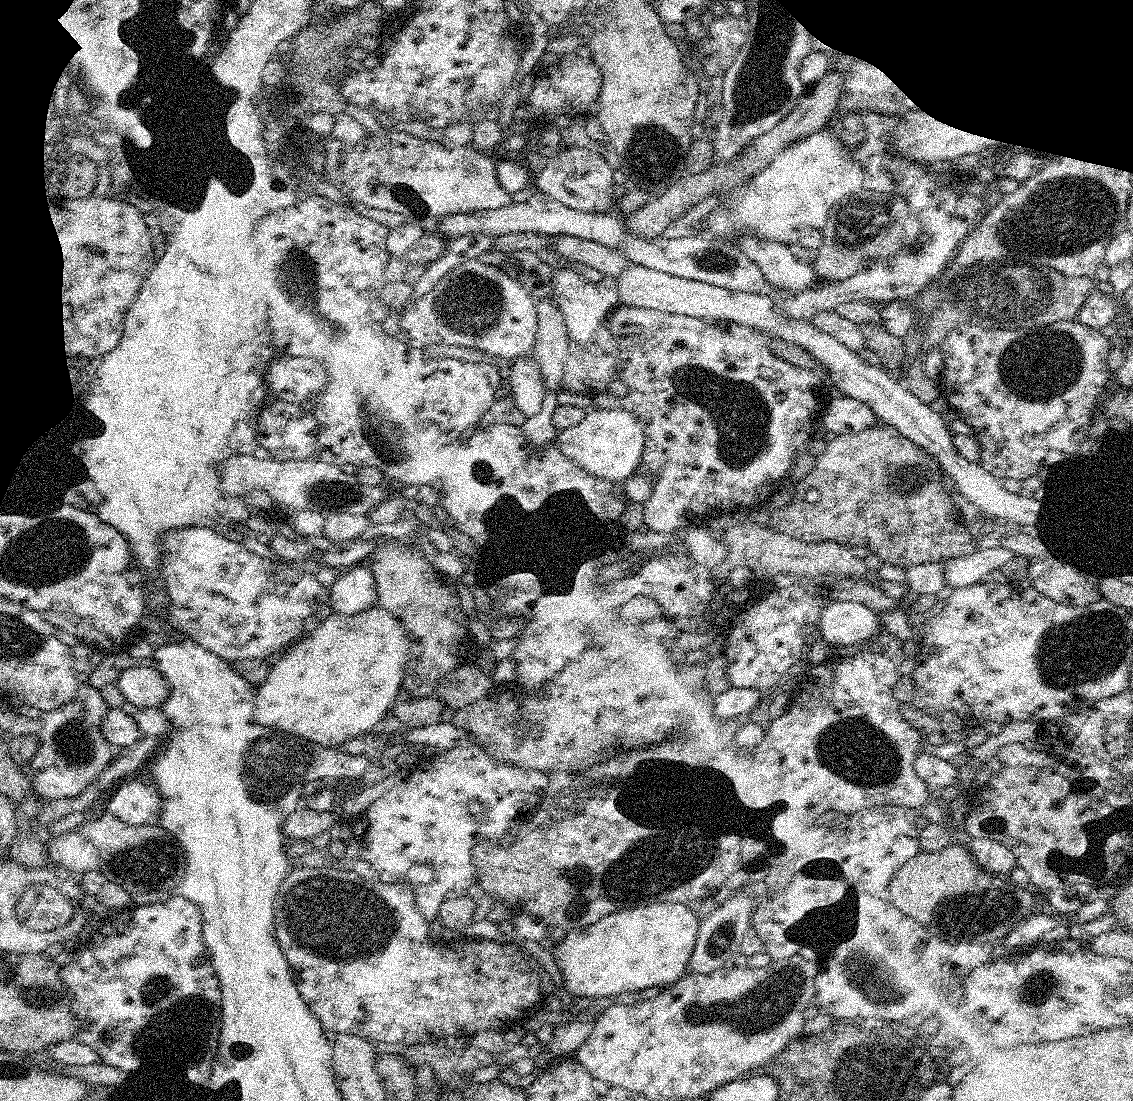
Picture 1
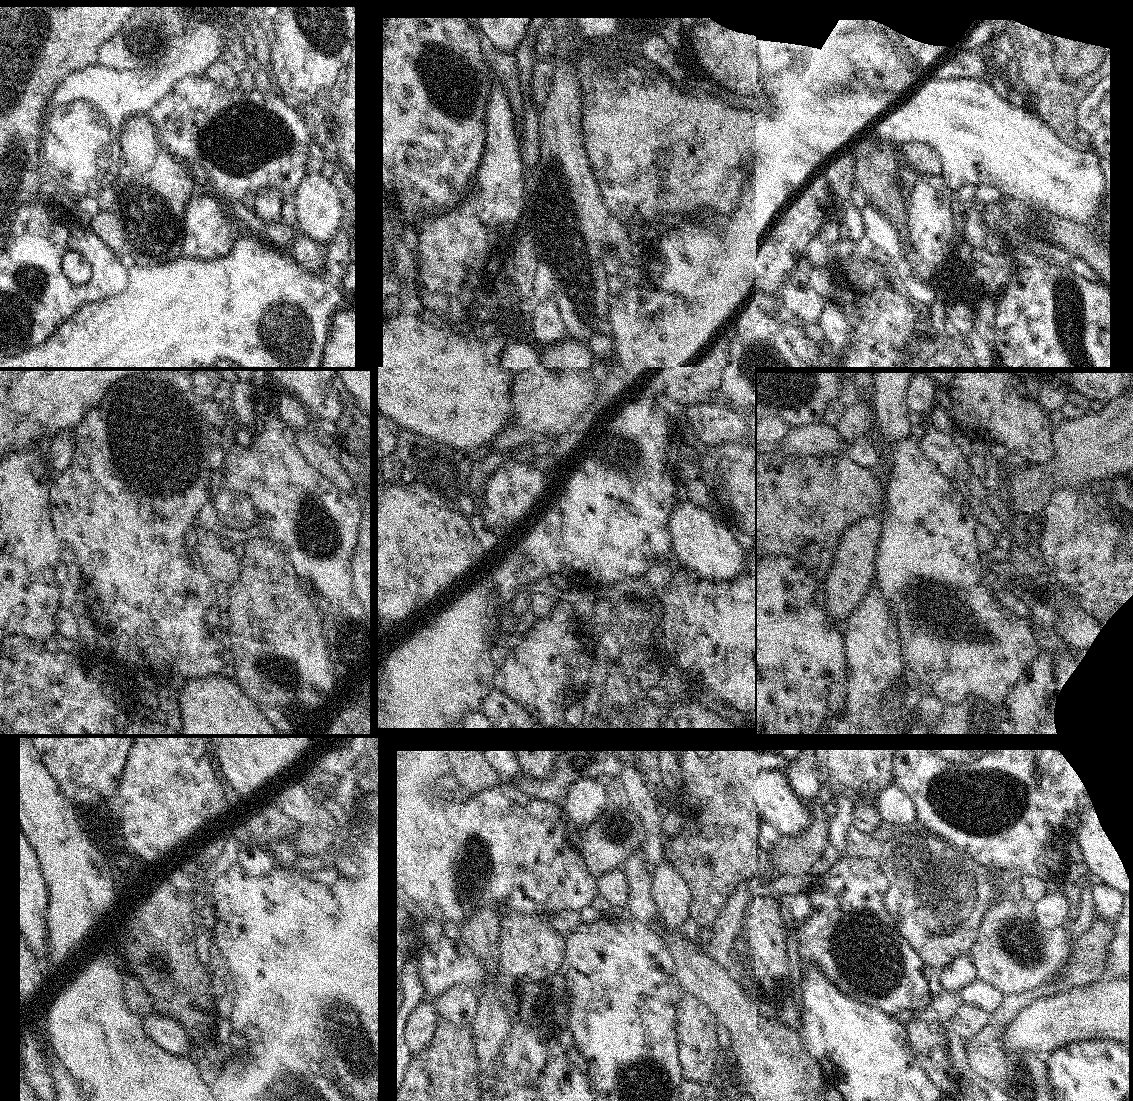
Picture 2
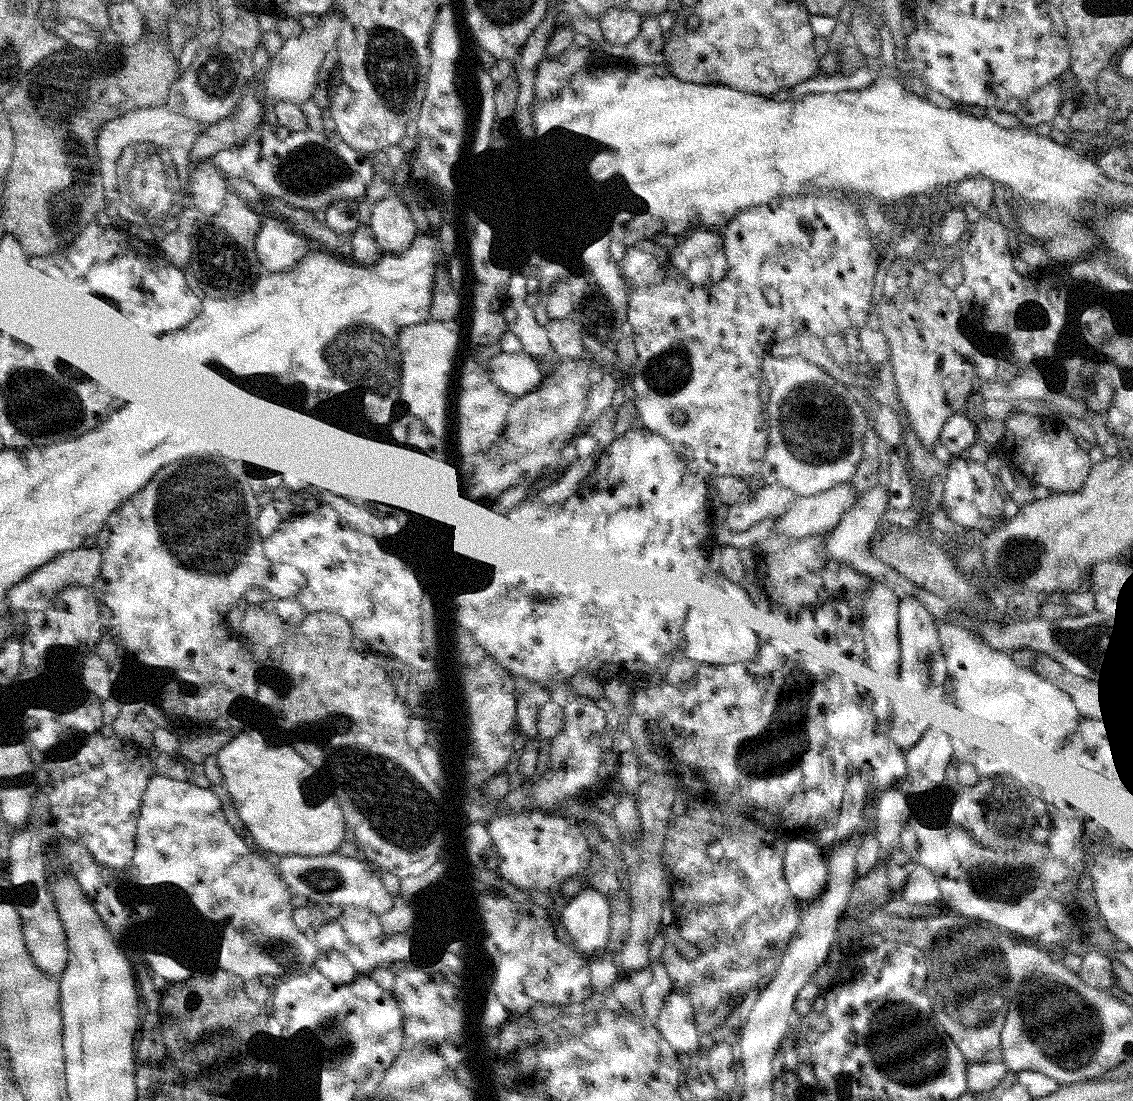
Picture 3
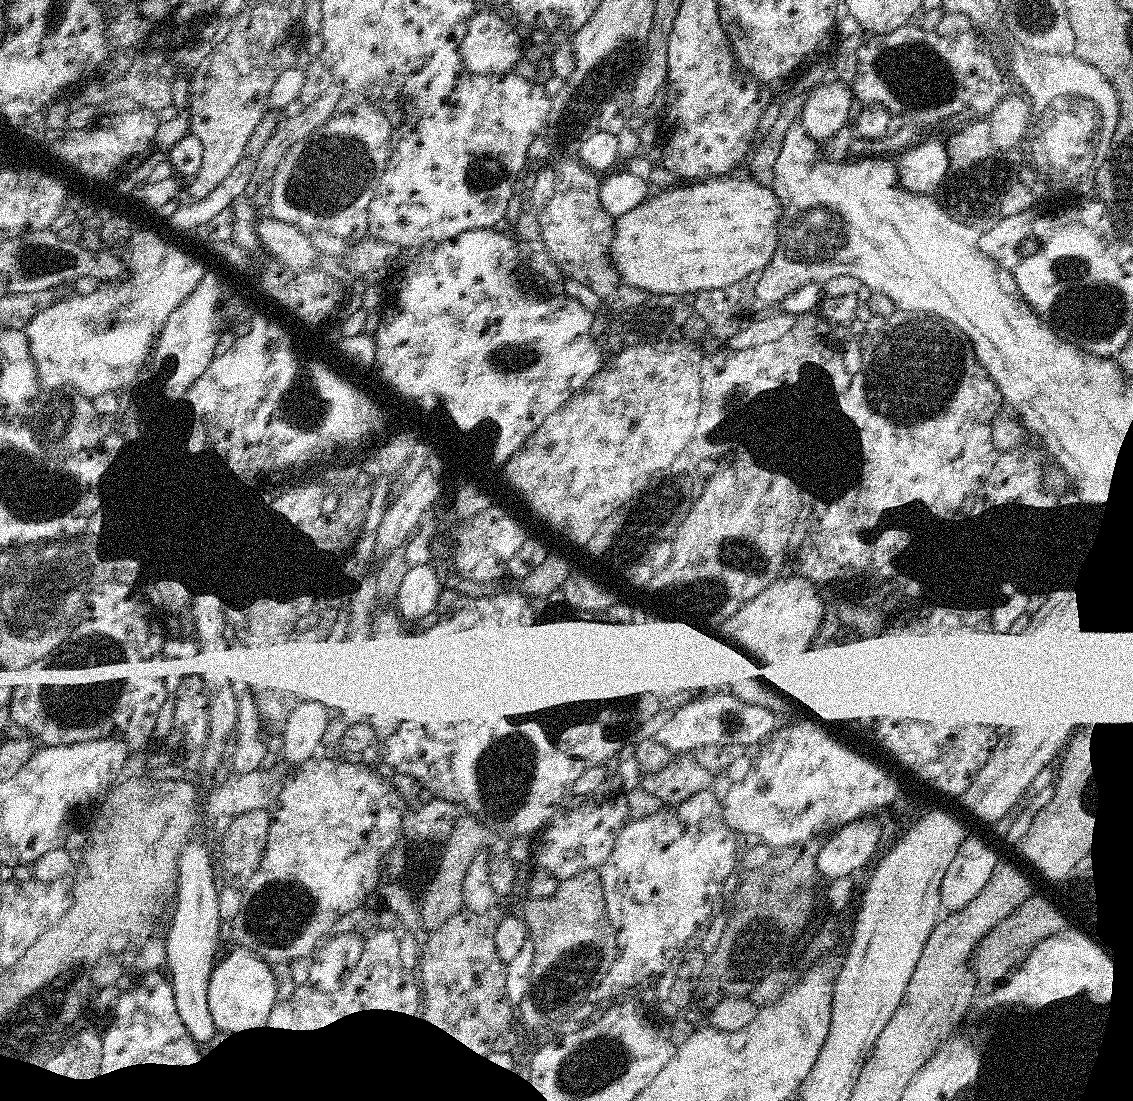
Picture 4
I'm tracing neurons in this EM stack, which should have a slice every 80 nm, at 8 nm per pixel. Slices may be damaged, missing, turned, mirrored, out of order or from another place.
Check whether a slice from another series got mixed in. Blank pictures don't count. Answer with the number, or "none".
none

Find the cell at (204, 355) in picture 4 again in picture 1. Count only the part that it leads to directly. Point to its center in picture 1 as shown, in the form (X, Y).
(694, 257)

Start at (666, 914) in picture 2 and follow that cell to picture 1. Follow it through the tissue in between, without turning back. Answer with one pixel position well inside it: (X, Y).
(964, 571)

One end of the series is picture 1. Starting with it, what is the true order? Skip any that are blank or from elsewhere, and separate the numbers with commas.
1, 3, 4, 2

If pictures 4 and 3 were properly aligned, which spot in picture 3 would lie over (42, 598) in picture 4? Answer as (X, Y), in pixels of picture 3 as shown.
(969, 979)

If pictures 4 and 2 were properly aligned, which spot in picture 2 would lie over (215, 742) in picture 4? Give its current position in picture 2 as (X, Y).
(751, 962)

